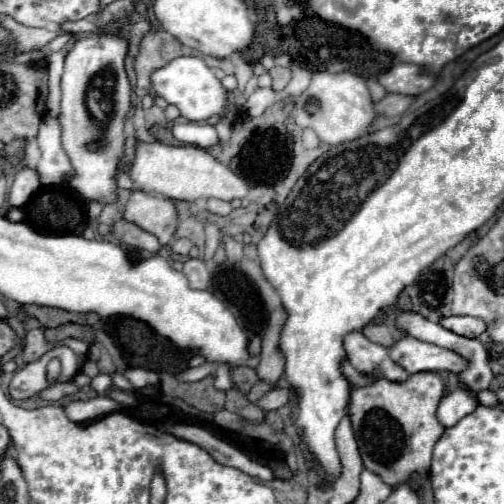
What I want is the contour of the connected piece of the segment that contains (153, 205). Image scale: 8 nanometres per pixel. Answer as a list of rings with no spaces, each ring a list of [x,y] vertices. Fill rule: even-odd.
[[[132,191],[124,209],[124,219],[154,233],[162,245],[168,245],[176,233],[176,205],[170,199],[154,197],[146,191]]]

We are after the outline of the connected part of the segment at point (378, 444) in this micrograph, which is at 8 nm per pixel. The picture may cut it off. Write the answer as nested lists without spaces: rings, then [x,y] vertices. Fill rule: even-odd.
[[[414,373],[406,383],[378,379],[374,385],[354,389],[350,421],[364,467],[378,473],[392,489],[402,483],[412,483],[416,489],[422,487],[430,479],[432,449],[444,433],[444,427],[436,417],[442,397],[444,383],[436,373]]]

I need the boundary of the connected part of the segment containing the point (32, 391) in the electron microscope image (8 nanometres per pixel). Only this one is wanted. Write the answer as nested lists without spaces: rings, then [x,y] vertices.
[[[40,357],[34,363],[26,363],[22,369],[18,369],[10,381],[10,397],[20,401],[20,399],[28,399],[34,397],[36,393],[44,391],[50,387],[48,381],[48,363],[50,357]]]

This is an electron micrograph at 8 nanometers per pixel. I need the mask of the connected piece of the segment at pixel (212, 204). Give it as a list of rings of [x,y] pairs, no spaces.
[[[208,199],[206,201],[206,209],[210,213],[216,213],[216,215],[228,215],[232,211],[230,203],[228,201],[220,201],[220,199]]]

